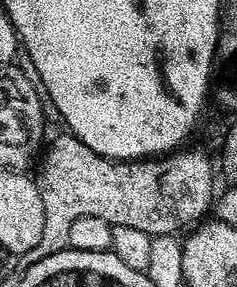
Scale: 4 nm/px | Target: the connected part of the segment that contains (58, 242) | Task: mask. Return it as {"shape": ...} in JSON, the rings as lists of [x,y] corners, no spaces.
{"shape":[[[65,136],[66,138],[58,138],[54,143],[49,146],[45,151],[44,157],[41,159],[42,162],[42,178],[37,179],[38,190],[42,194],[44,200],[44,212],[46,213],[46,227],[44,228],[44,240],[40,240],[40,244],[36,244],[36,248],[32,248],[32,252],[21,255],[20,262],[22,262],[21,269],[23,271],[31,270],[36,264],[40,264],[40,260],[44,260],[48,256],[53,254],[59,254],[61,250],[67,249],[70,233],[72,232],[72,224],[76,224],[76,220],[80,220],[84,216],[96,216],[100,220],[109,222],[111,226],[123,226],[123,228],[137,228],[139,232],[148,232],[154,238],[165,238],[167,236],[177,235],[177,230],[182,230],[185,226],[193,227],[195,224],[201,223],[203,219],[207,217],[205,215],[211,213],[212,207],[216,202],[216,193],[214,194],[214,174],[216,178],[216,166],[210,163],[210,158],[206,154],[201,154],[198,150],[190,150],[191,148],[183,148],[175,153],[167,154],[161,158],[153,160],[147,160],[145,162],[114,162],[110,158],[100,156],[96,152],[92,152],[92,148],[85,146],[80,139],[73,136]]]}

